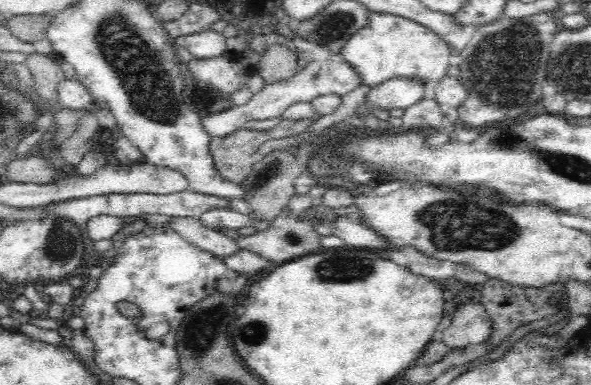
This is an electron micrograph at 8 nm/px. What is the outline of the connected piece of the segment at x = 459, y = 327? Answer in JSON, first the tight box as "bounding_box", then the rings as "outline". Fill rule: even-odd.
{"bounding_box":[441,302,492,352],"outline":[[[481,302],[460,305],[453,314],[451,324],[442,332],[441,341],[449,352],[469,345],[479,345],[489,340],[492,326],[492,319]]]}

